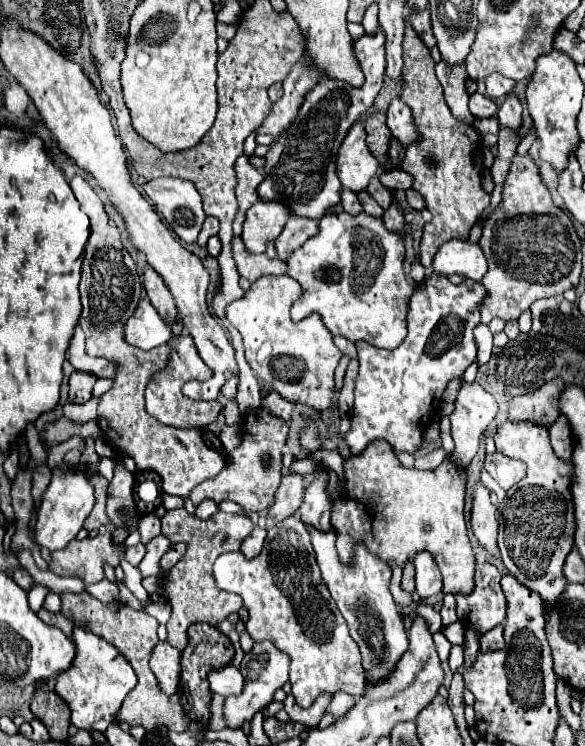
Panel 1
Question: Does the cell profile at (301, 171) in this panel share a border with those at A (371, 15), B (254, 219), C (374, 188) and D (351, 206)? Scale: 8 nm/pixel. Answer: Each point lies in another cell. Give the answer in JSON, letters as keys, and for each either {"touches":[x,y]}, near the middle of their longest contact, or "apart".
{"A":{"touches":[374,32]},"B":{"touches":[278,201]},"C":"apart","D":{"touches":[340,195]}}

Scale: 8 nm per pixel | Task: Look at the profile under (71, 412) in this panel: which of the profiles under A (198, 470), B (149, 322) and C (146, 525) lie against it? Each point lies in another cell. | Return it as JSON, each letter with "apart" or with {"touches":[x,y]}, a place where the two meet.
{"A":{"touches":[97,409]},"B":"apart","C":"apart"}

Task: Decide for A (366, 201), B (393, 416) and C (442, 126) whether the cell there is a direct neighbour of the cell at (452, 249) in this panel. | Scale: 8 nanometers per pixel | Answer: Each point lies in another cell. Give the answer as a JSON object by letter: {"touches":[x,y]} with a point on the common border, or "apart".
{"A":"apart","B":{"touches":[440,273]},"C":{"touches":[442,245]}}

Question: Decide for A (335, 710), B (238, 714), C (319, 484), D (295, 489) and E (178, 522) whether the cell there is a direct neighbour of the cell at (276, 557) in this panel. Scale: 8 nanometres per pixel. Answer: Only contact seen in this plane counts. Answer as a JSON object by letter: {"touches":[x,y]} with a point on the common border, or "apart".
{"A":{"touches":[344,692]},"B":{"touches":[279,650]},"C":{"touches":[301,520]},"D":{"touches":[282,520]},"E":{"touches":[216,582]}}

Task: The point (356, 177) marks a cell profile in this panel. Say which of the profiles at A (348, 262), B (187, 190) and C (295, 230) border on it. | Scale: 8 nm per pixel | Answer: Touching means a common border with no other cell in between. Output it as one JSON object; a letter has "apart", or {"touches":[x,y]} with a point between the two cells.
{"A":"apart","B":"apart","C":"apart"}

